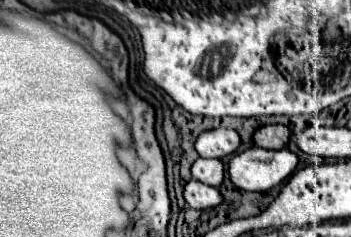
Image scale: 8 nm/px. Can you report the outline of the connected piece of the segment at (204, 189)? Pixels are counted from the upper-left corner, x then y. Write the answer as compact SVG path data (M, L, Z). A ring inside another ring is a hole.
M190 180L184 186L184 198L196 210L214 208L214 206L218 206L222 202L222 196L220 196L220 192L216 188L200 184L198 180Z

